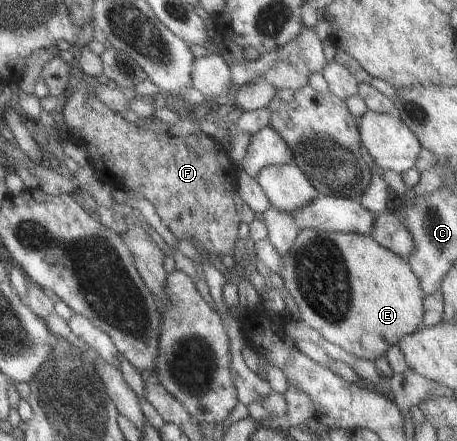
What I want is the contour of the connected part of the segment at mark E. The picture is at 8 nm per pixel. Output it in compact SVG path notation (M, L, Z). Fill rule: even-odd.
M312 229L299 230L292 242L292 246L288 248L288 252L284 254L284 258L281 260L279 275L284 282L284 288L290 293L290 296L294 299L296 308L298 308L299 320L304 325L315 330L323 340L360 359L373 362L378 356L383 356L388 348L394 345L394 342L396 342L400 336L411 334L422 322L424 294L420 289L419 281L412 273L406 259L402 259L400 256L394 254L394 252L390 252L390 250L379 246L368 235Z

